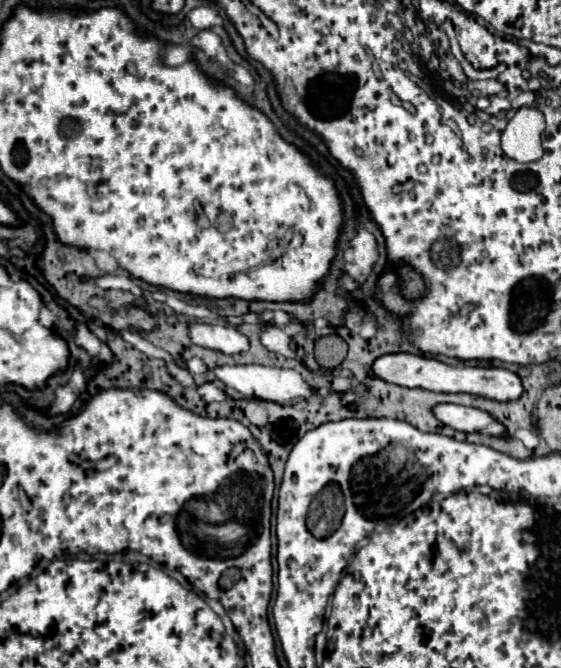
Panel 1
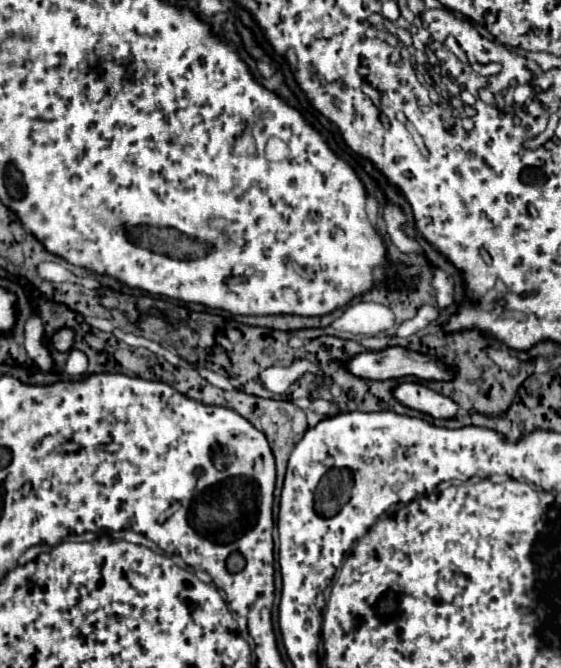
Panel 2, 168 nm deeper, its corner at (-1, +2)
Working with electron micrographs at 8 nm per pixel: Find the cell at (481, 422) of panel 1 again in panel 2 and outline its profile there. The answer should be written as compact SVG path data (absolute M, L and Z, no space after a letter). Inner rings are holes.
M401 382L391 390L391 394L403 406L429 414L433 418L453 418L457 414L457 404L451 398L427 388L421 382Z

